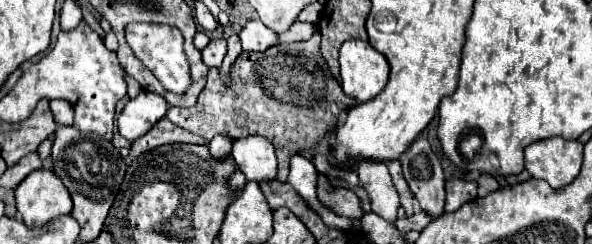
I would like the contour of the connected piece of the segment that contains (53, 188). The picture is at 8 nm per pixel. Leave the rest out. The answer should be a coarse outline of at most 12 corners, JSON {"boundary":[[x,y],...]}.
{"boundary":[[54,170],[18,184],[16,210],[28,226],[68,214],[72,198]]}

